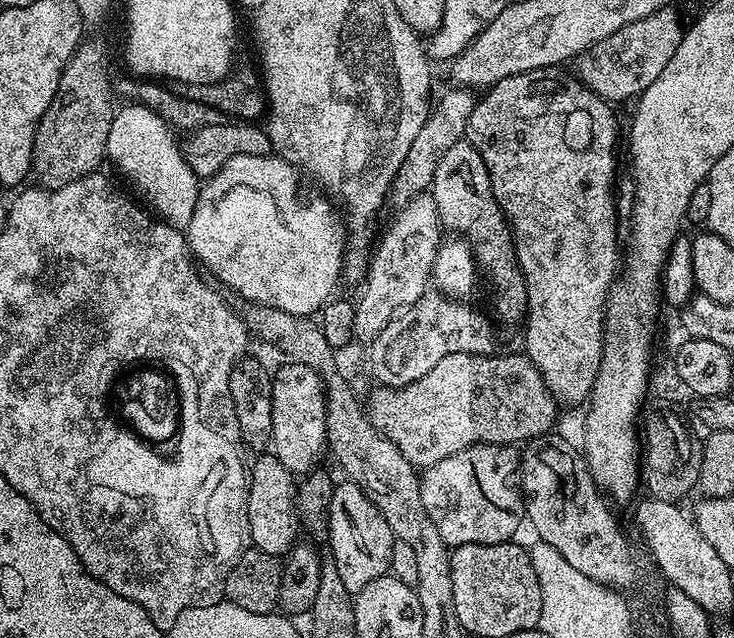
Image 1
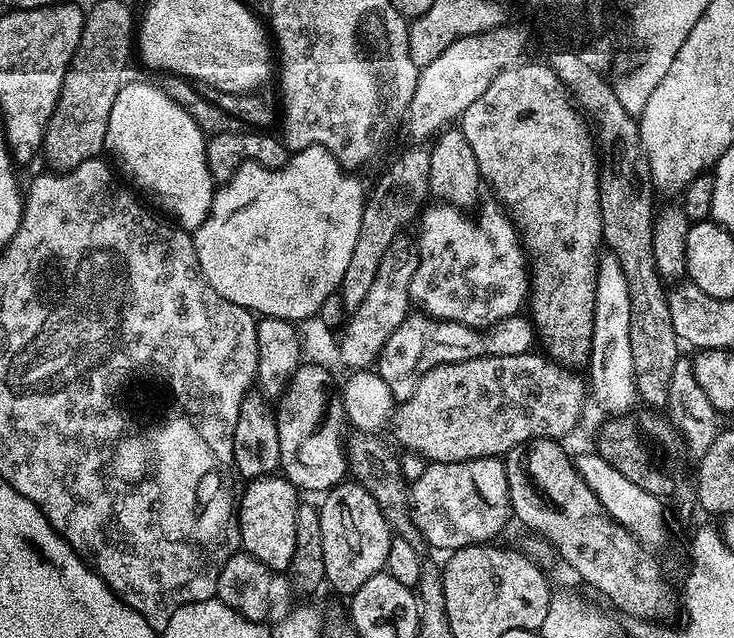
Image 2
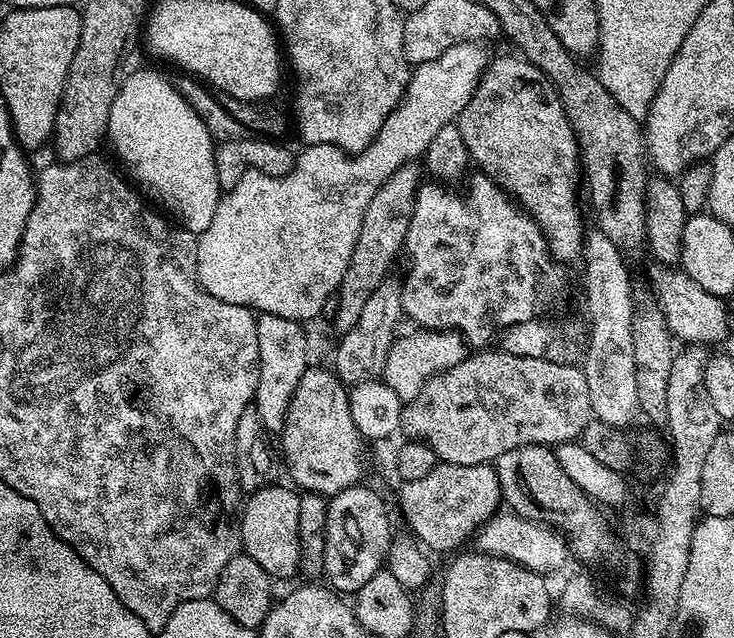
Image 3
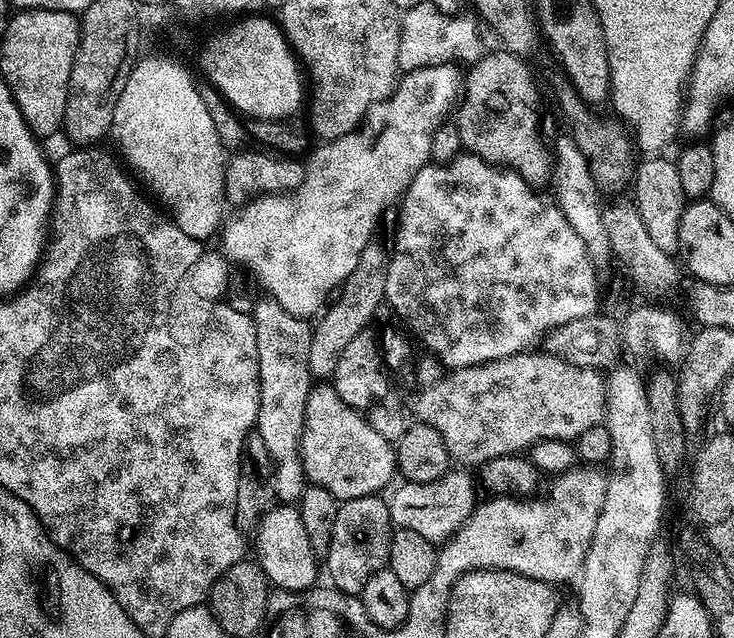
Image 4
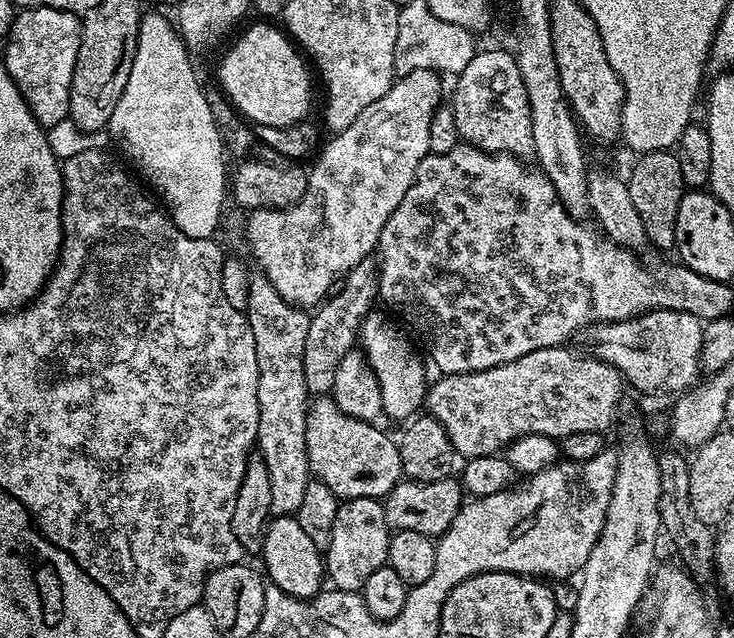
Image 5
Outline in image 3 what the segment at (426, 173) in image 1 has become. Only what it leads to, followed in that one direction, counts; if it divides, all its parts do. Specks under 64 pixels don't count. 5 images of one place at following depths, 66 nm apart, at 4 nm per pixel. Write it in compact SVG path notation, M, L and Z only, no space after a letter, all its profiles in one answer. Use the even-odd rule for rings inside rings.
M419 163L404 164L394 170L394 174L390 174L390 178L378 188L374 198L370 198L370 206L366 206L366 214L362 218L362 230L358 230L354 254L350 254L350 266L346 266L346 274L342 274L342 282L334 300L337 333L349 332L354 322L358 322L358 314L362 314L370 294L378 290L382 281L389 279L388 270L395 262L396 255L401 255L404 239L410 230L416 192L422 183L420 172L422 176Z

